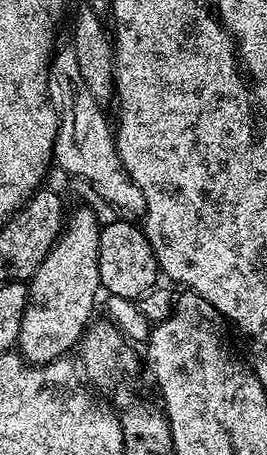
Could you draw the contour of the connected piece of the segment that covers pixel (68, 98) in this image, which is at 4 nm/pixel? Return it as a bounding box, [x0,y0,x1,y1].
[50,49,146,221]

